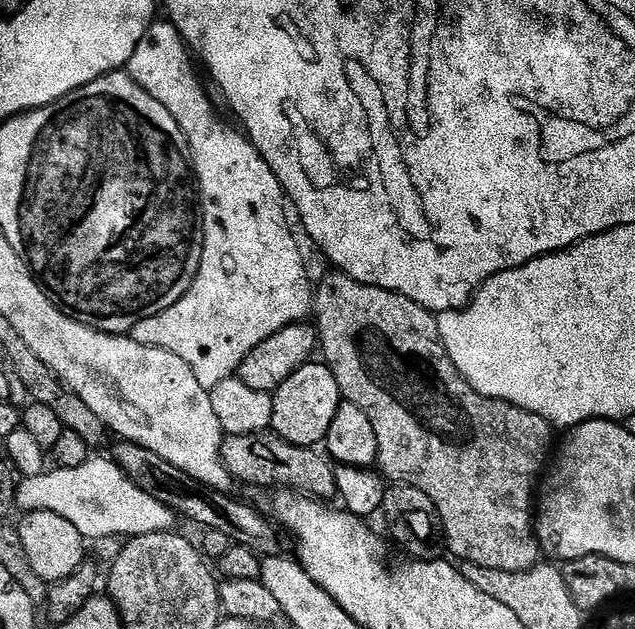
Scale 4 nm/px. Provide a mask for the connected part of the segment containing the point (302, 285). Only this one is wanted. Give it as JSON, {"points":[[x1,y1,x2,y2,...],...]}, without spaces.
{"points":[[157,19,151,23,145,37,138,43,133,57,127,62,125,68,131,79,137,81,154,100,160,101,161,105,164,105,165,109,173,114,178,127,185,133,185,141,189,141,191,160,195,166,195,178,199,184,199,197,203,213,203,252,201,253,199,272,193,281,193,285,189,285,185,297,181,297,181,301,177,301,177,305,169,305,169,309,165,309,165,313,157,313,157,317,149,317,145,321,141,321,129,332,129,335,130,338,135,339,141,345,165,349,169,353,173,353,173,357,181,357,181,361,185,361,185,365,189,365,189,369,193,369,193,377,197,377,197,381,201,381,203,388,211,392,214,387,221,385,221,381,232,378,238,372,241,361,245,361,245,357,249,357,249,353,253,353,253,349,257,349,257,345,261,345,261,341,273,337,273,333,277,333,281,329,292,327,295,323,304,322,312,314,313,280,306,271,305,262,301,259,301,253,298,252,297,244,293,239,293,233,289,233,289,228,285,223,284,210,282,208,283,187,277,181,274,173,269,169,269,165,261,157,261,153,251,144,251,140,247,138,246,134,238,128,235,130,225,124,215,113,213,103,205,93,193,69,190,58,192,59,189,49,174,23,167,19,164,19,164,21]]}

